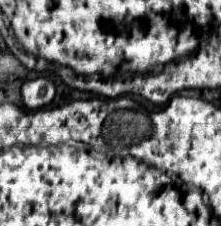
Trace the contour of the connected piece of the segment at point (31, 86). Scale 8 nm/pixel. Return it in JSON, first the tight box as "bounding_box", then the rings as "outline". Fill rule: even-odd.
{"bounding_box":[21,77,55,109],"outline":[[[37,77],[33,81],[23,83],[21,87],[21,95],[23,95],[23,103],[29,109],[41,109],[45,105],[49,105],[55,97],[55,83],[47,77]]]}

